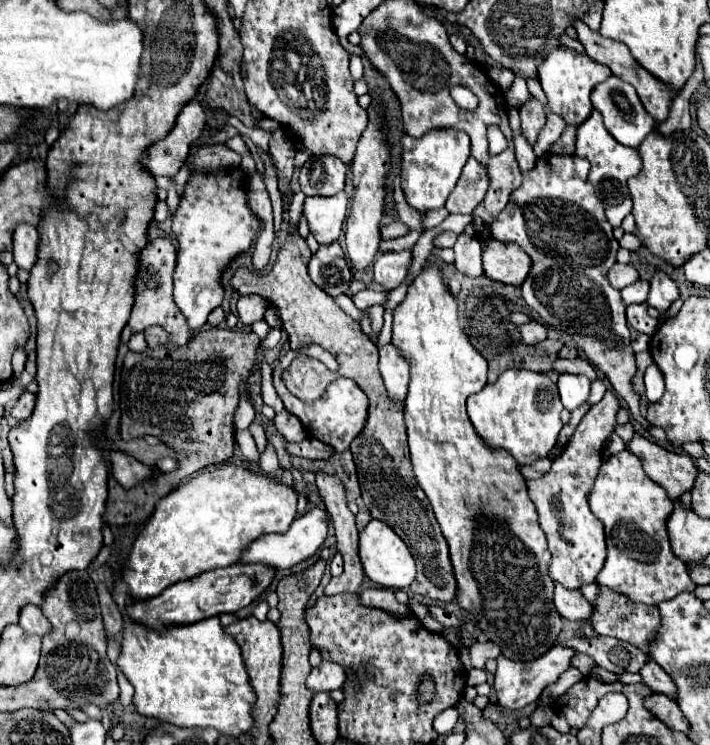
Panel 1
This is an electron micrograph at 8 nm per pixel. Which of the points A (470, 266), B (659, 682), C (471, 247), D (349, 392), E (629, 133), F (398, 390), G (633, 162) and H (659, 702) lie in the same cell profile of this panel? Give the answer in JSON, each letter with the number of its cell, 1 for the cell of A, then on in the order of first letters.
{"A":1,"B":2,"C":1,"D":3,"E":4,"F":5,"G":6,"H":7}

